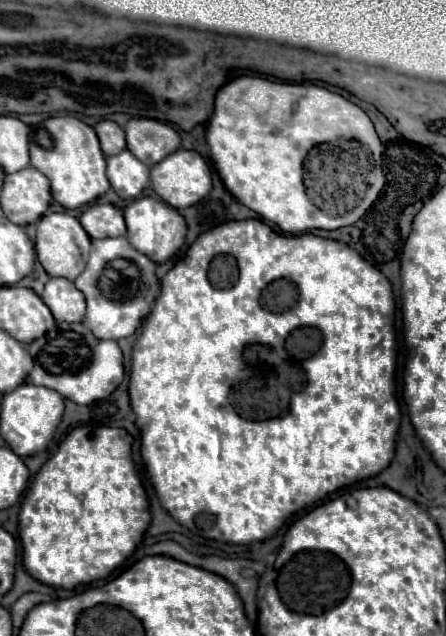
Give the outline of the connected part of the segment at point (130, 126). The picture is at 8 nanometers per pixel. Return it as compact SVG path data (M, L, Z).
M130 119L124 129L128 151L132 151L148 167L180 149L180 135L162 121Z

